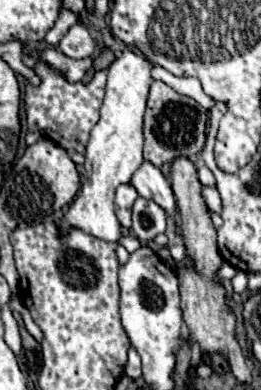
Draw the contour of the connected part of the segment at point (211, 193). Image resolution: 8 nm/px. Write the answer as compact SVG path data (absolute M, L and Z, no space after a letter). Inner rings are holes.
M204 185L204 191L202 191L202 195L204 195L204 201L206 201L206 205L208 205L212 211L220 213L220 195L218 195L216 187L206 187L206 185Z

